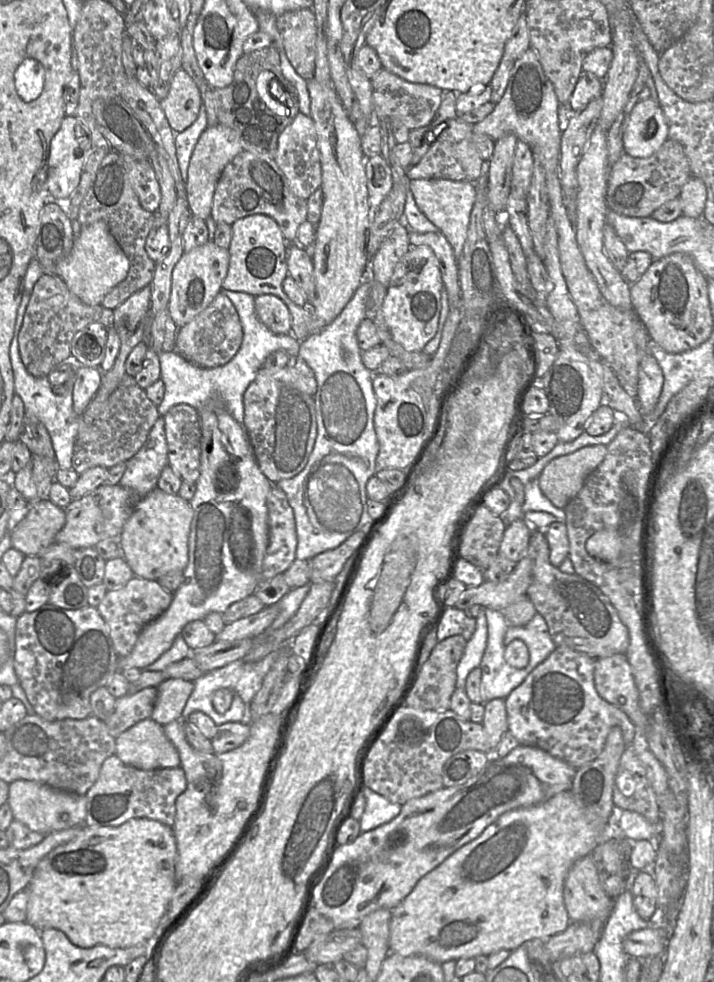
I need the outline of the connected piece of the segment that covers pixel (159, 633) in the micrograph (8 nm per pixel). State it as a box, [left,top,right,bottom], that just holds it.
[118,407,272,671]

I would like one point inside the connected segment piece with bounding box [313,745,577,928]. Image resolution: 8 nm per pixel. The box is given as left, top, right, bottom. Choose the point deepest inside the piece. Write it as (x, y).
(381, 867)

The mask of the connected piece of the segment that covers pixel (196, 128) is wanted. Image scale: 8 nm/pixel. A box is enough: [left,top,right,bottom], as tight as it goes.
[175,103,208,183]

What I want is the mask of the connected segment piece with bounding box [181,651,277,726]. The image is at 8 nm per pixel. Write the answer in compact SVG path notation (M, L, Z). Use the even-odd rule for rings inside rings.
M273 651L257 662L245 662L243 660L237 660L222 668L205 673L202 677L194 681L194 690L182 711L181 719L188 720L188 717L193 712L199 711L208 715L216 726L220 726L228 722L237 722L248 725L252 720L250 717L250 708L249 706L247 706L246 709L242 707L241 699L246 705L251 704L252 695L258 688L261 678L267 674L276 658L277 652ZM222 688L233 691L234 699L229 710L224 714L219 714L213 708L212 700L214 693Z

